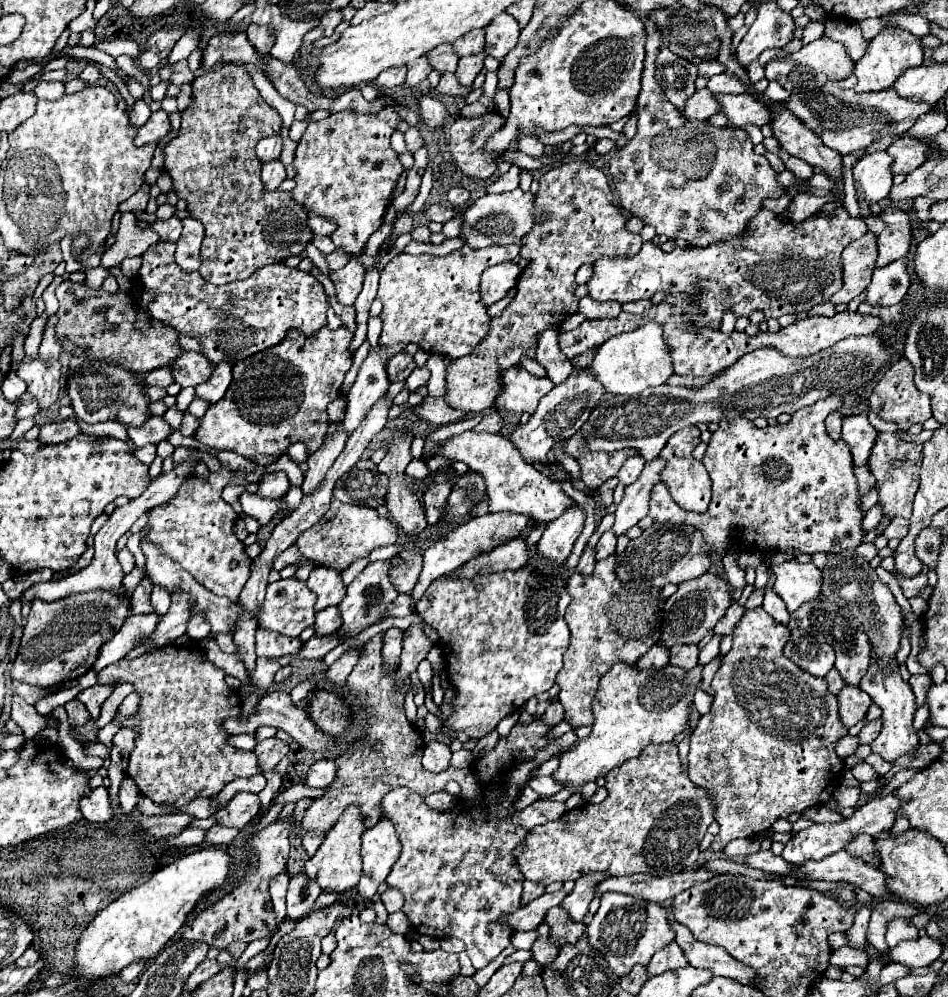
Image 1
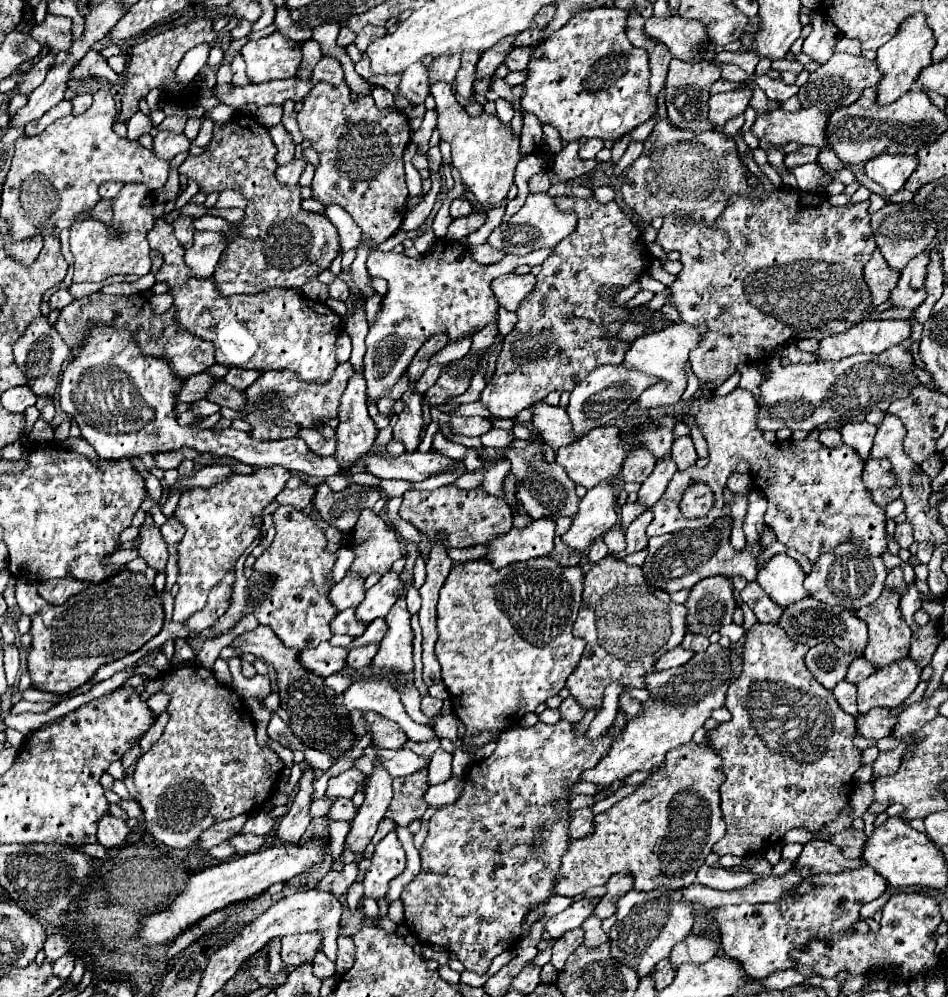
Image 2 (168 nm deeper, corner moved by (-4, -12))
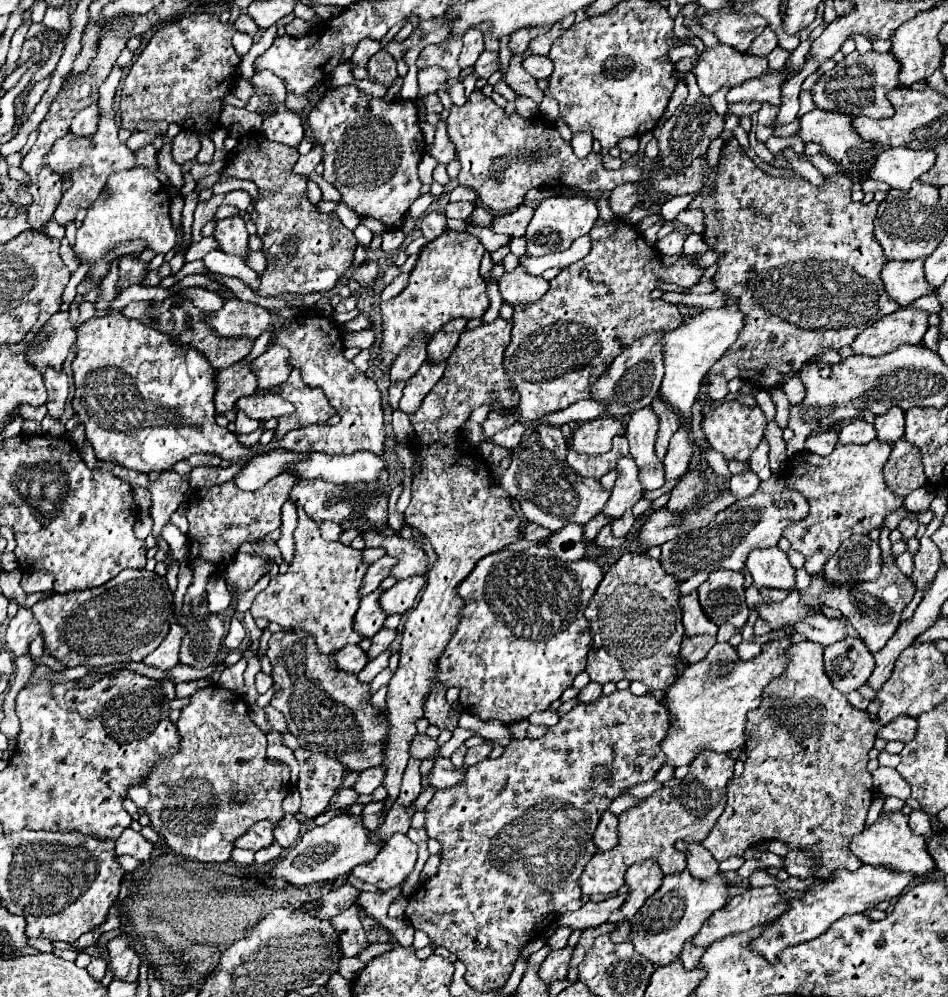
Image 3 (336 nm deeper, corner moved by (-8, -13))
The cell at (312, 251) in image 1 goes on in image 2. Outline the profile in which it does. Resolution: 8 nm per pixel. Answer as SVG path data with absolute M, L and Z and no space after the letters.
M336 277L336 281L330 285L330 297L340 299L340 301L346 301L350 297L350 289L340 277Z

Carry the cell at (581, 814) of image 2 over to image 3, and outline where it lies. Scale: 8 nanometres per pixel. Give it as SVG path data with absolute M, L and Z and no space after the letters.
M606 810L600 816L600 822L592 834L592 840L600 850L608 850L616 846L616 816L610 810Z

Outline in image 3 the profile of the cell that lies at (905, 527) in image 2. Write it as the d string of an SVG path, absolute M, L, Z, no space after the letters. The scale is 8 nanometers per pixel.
M904 518L898 526L898 530L902 532L902 538L908 540L908 538L914 538L916 536L916 530L918 530L918 520L908 520Z

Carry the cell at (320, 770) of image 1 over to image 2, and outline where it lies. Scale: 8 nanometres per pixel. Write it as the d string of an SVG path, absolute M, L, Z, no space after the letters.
M354 767L354 769L350 769L350 771L346 771L346 773L330 779L330 781L328 781L328 791L326 791L326 795L328 795L328 797L348 797L348 799L352 799L354 793L358 791L358 787L360 787L364 781L366 781L366 775L364 775L360 769Z

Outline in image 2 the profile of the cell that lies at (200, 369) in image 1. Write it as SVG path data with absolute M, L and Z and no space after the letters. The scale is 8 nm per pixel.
M220 381L212 387L212 391L208 391L208 399L218 403L220 407L230 407L236 411L244 411L244 391L236 391L234 387L228 387L228 383Z

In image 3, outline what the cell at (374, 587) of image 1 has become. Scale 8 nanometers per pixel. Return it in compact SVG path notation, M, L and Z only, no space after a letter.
M412 576L412 578L396 582L392 588L388 588L380 594L380 600L378 600L380 608L388 616L406 614L414 606L416 596L424 584L426 584L426 576Z

